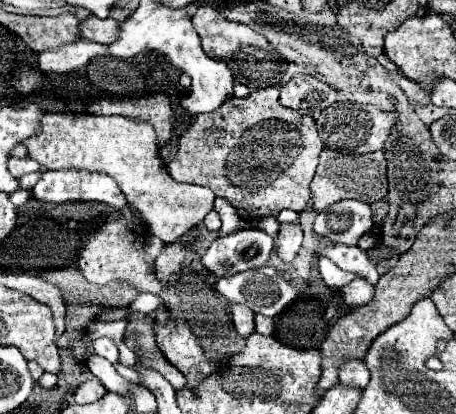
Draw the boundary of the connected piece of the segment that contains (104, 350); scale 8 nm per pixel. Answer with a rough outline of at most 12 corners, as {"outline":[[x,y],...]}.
{"outline":[[111,338],[95,340],[95,354],[113,364],[119,350]]}

